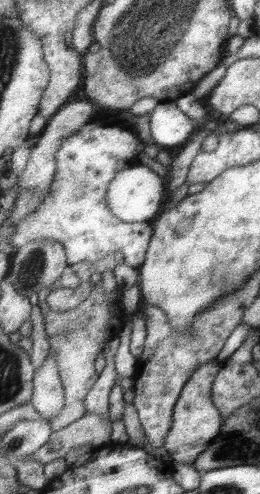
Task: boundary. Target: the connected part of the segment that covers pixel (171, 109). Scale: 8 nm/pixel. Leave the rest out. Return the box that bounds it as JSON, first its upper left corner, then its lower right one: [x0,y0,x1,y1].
[151,100,193,146]

